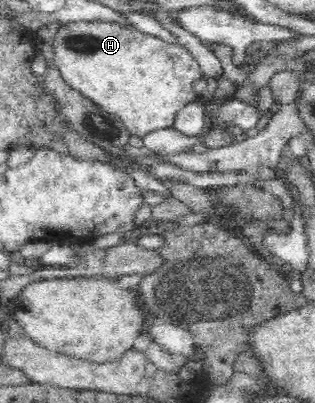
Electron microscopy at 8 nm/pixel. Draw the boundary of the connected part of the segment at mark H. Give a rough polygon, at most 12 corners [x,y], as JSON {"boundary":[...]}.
{"boundary":[[63,25],[61,78],[130,135],[171,128],[204,76],[185,46]]}

